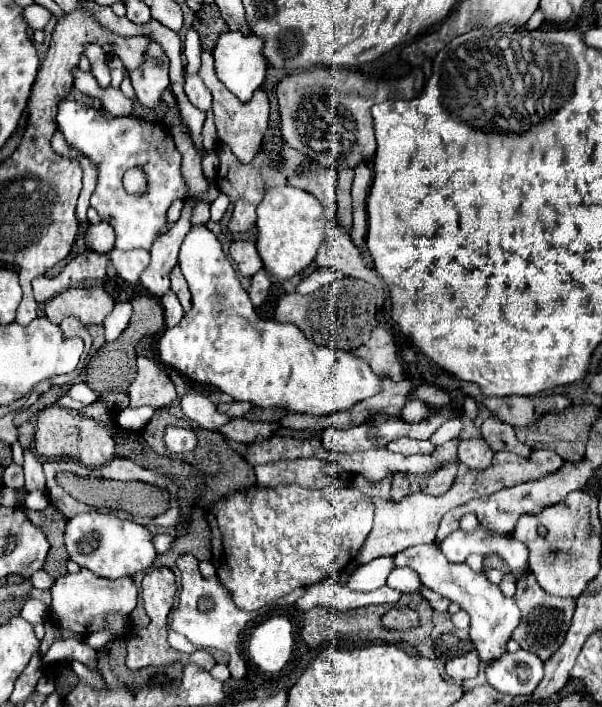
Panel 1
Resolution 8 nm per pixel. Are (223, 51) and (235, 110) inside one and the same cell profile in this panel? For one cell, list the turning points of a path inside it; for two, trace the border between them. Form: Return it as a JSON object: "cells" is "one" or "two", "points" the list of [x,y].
{"cells":"two","points":[[211,49],[211,57],[214,57],[215,75],[224,83],[224,86],[243,103],[249,102],[252,96]]}

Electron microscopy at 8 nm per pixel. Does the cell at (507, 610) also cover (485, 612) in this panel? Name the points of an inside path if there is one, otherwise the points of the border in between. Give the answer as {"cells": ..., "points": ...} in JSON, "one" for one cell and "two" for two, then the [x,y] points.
{"cells":"one","points":[[496,610]]}

